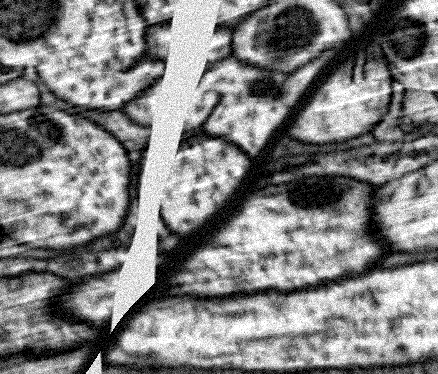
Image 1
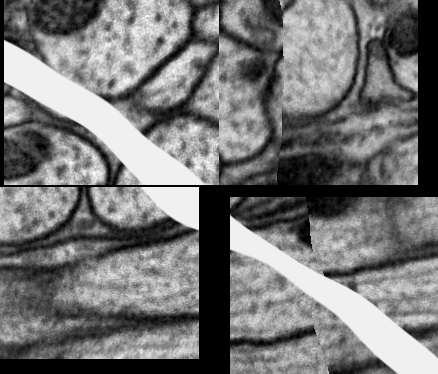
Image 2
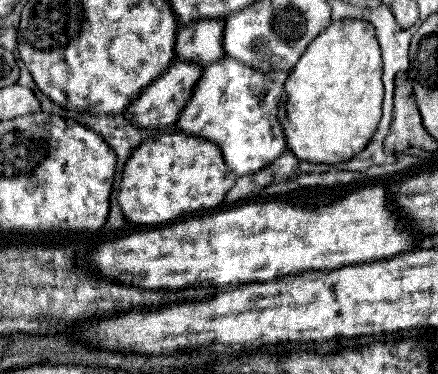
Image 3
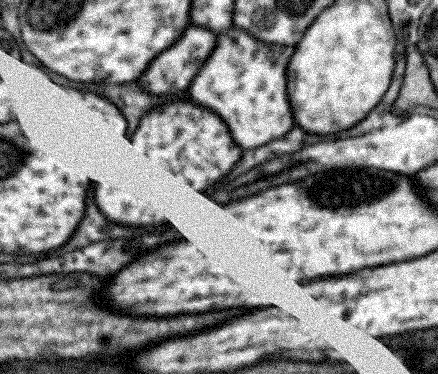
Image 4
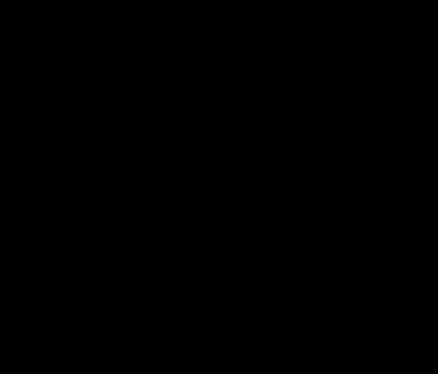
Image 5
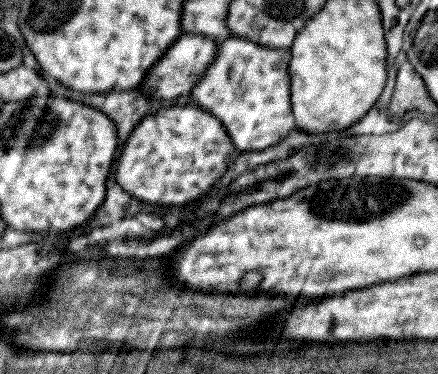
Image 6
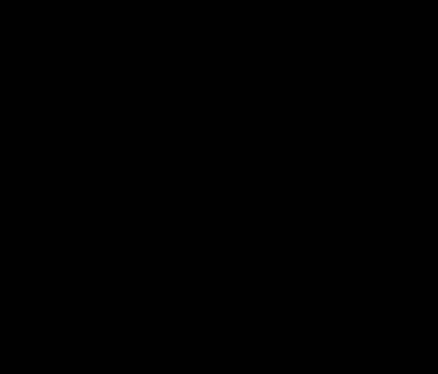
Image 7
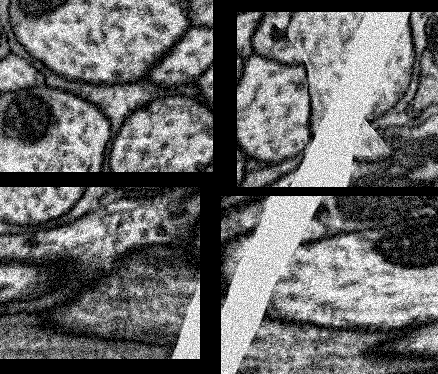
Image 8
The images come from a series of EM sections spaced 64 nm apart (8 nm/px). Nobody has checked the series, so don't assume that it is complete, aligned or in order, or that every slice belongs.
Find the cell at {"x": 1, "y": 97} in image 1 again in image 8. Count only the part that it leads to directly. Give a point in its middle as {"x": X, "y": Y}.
{"x": 16, "y": 74}

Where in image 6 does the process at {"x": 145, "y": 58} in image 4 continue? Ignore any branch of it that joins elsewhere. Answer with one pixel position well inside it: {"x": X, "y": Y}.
{"x": 97, "y": 23}

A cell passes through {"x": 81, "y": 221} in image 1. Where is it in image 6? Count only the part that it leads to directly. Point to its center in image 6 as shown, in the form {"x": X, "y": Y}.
{"x": 52, "y": 157}

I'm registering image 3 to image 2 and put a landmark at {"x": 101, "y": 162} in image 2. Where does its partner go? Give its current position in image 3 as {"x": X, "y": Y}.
{"x": 107, "y": 155}

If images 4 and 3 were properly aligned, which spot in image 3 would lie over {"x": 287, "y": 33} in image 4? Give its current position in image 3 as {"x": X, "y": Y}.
{"x": 283, "y": 57}

